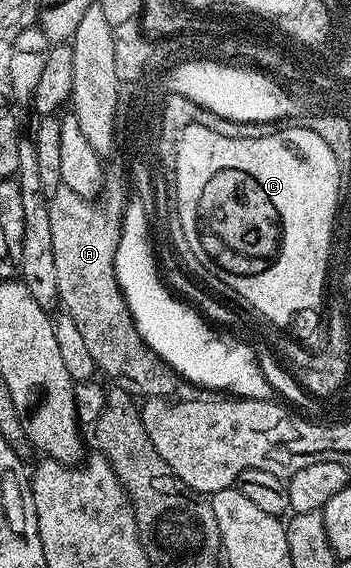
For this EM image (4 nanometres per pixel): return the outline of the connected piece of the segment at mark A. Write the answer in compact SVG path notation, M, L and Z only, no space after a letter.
M113 184L109 200L94 210L90 207L91 200L84 200L75 190L64 186L48 197L59 286L57 299L64 315L75 318L75 326L79 326L87 350L95 358L97 372L104 373L112 387L127 390L134 398L168 400L178 395L179 377L139 334L125 292L116 281L115 254L124 218L125 191L123 184Z

